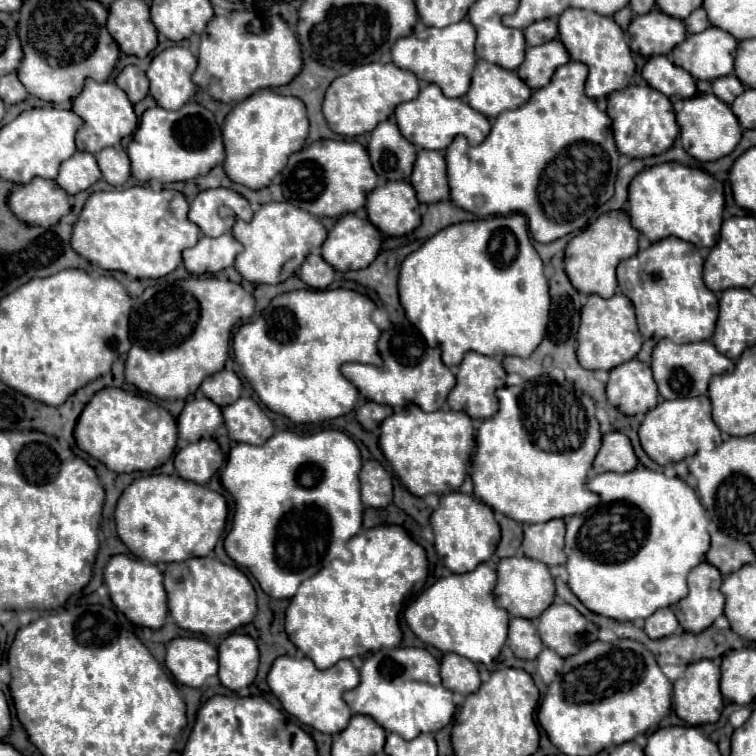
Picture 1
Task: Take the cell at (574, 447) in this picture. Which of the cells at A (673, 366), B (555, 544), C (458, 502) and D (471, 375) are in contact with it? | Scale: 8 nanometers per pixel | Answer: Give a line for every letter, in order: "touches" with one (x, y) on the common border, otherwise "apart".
A: apart
B: touches (545, 521)
C: touches (485, 503)
D: touches (498, 404)

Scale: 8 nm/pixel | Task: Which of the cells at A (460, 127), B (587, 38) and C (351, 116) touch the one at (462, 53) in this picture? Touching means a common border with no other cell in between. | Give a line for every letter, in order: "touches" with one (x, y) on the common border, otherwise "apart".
A: touches (441, 90)
B: apart
C: touches (407, 70)

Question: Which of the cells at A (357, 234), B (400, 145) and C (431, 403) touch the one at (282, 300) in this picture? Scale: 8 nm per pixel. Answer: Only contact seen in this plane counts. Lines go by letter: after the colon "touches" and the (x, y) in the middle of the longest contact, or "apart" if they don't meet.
A: apart
B: apart
C: touches (362, 363)

